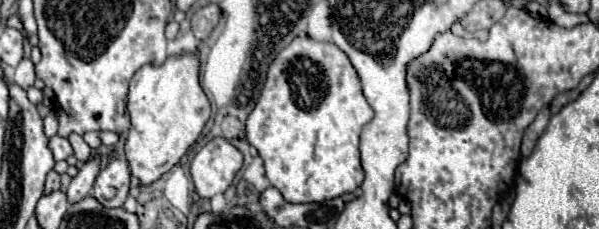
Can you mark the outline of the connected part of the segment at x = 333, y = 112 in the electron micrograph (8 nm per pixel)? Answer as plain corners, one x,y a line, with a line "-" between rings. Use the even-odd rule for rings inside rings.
297,36
275,56
267,70
261,96
247,118
247,142
257,148
265,162
267,180
287,202
325,202
347,192
355,192
361,186
363,168
359,162
359,134
371,118
371,106
363,96
359,74
355,72
349,56
333,42

